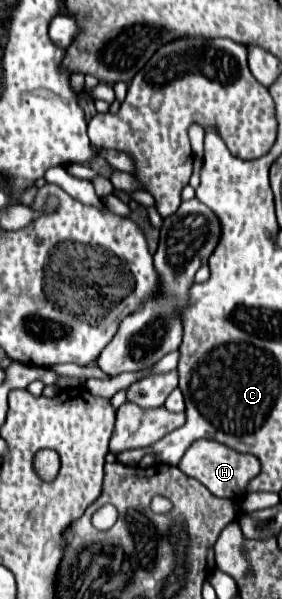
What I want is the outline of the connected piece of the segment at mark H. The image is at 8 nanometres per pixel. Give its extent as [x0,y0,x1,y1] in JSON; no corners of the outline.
[178,440,260,500]

